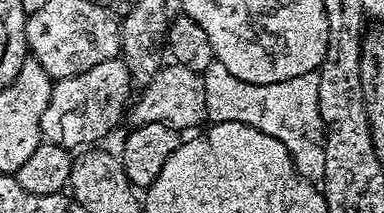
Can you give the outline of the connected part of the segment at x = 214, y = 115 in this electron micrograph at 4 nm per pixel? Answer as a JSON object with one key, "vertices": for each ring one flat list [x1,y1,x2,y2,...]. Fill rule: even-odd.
{"vertices":[[213,59,201,73,204,84,207,121,215,124,240,122,250,124,256,130,271,135,287,147,298,173,306,180,321,181,324,174,324,150,326,129,320,118,320,78,317,71,288,78,287,81,272,82,271,85,253,85,244,82]]}

